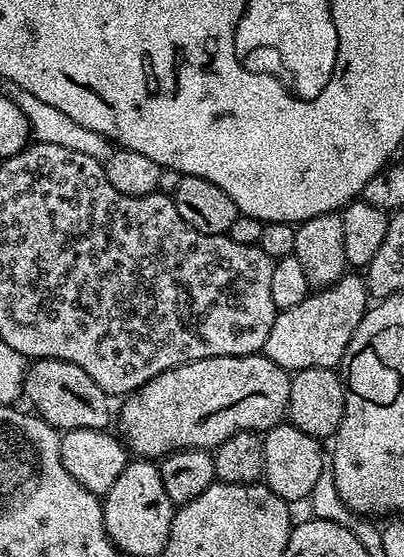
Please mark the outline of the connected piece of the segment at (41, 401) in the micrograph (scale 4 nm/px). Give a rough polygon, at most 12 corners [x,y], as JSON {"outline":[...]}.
{"outline":[[34,359],[23,395],[58,432],[106,430],[111,397],[71,361]]}

